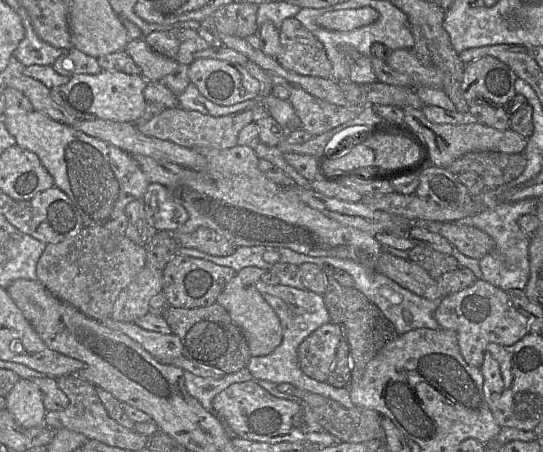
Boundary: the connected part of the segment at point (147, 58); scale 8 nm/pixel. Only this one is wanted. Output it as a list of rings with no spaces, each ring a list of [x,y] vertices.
[[[144,38],[127,43],[125,51],[140,67],[147,82],[160,82],[179,65],[175,60],[156,53]]]

